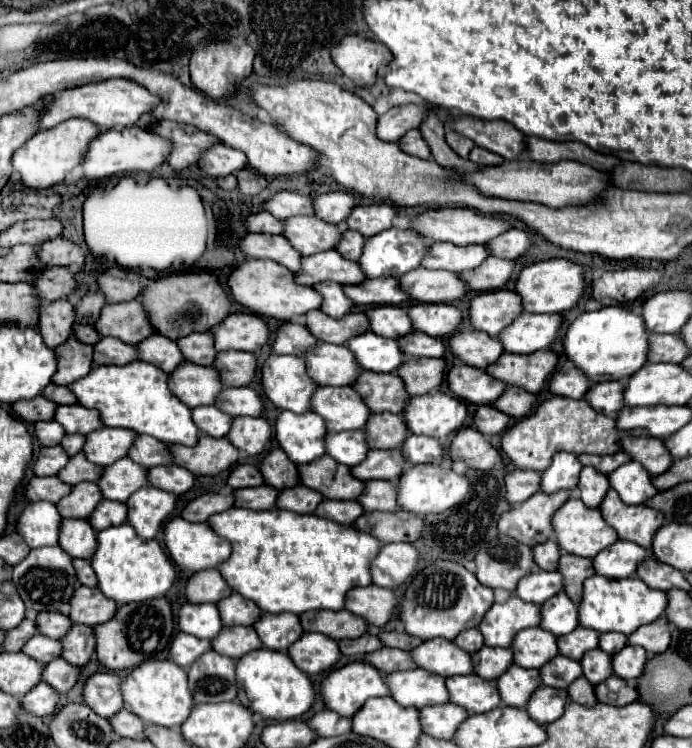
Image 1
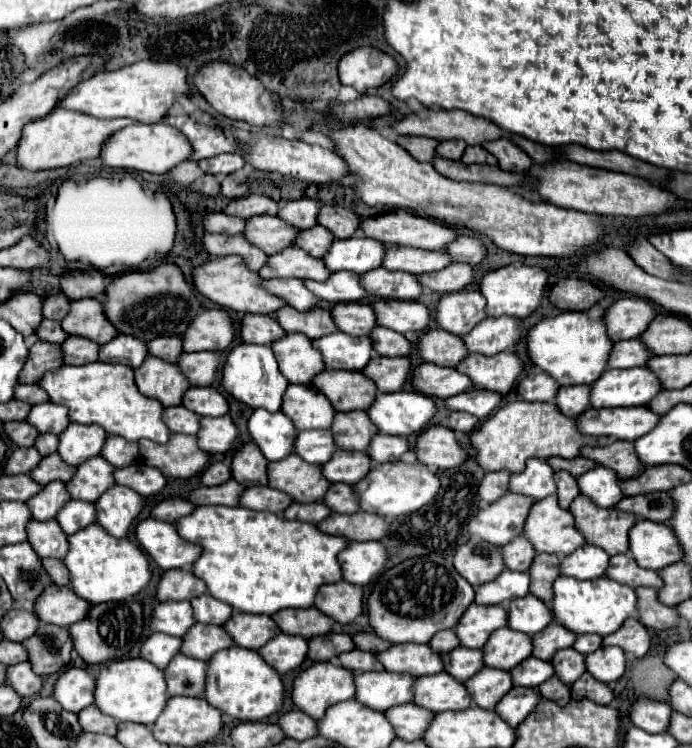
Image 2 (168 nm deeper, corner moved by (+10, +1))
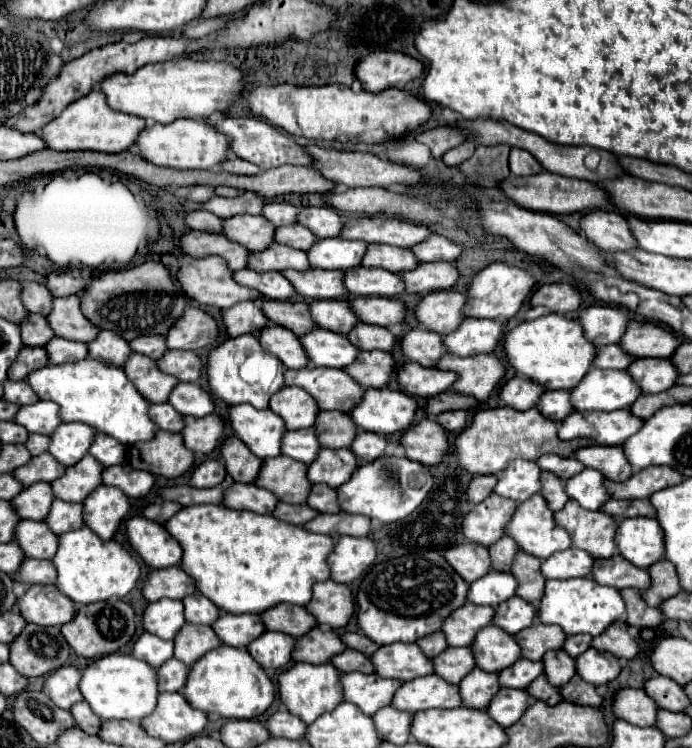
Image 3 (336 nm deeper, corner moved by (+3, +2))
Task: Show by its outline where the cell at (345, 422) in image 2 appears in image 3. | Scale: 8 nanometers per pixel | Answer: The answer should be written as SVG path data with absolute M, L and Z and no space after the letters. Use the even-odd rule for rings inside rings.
M319 411L313 427L319 445L331 449L351 447L351 439L357 435L355 423L343 411Z

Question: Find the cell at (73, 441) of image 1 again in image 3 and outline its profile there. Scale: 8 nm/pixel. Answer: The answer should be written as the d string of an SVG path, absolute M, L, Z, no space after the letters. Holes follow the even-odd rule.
M29 435L25 447L31 455L39 455L39 453L45 453L47 451L47 445L49 445L49 437L47 435Z

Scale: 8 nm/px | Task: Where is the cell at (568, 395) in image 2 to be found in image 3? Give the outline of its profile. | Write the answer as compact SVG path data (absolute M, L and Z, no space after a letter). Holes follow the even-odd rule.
M545 391L541 395L543 397L539 397L535 407L543 417L551 421L563 421L563 417L567 417L567 413L573 411L567 391Z

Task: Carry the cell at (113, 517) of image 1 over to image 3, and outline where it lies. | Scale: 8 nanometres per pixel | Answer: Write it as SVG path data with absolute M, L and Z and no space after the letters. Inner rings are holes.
M55 499L43 521L55 535L67 533L71 529L81 529L83 527L83 505L81 503L63 503L63 501Z

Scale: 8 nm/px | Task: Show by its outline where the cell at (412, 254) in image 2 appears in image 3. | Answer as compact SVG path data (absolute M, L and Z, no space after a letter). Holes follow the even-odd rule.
M371 243L371 245L367 245L367 253L363 255L361 265L363 267L379 267L379 269L399 273L399 271L413 269L417 265L417 261L409 249Z

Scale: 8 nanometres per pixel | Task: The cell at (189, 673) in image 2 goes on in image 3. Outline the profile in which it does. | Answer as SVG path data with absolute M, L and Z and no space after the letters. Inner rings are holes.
M175 657L171 661L165 661L159 669L157 669L157 683L159 683L159 691L183 691L183 685L187 681L189 675L189 667L183 665L181 661L177 661Z

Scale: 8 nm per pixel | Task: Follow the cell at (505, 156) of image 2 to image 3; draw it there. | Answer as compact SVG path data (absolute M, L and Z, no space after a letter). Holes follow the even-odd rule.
M511 149L511 155L509 155L509 167L511 167L511 173L517 175L517 177L527 177L527 175L537 175L543 171L541 163L535 161L535 157L523 149Z

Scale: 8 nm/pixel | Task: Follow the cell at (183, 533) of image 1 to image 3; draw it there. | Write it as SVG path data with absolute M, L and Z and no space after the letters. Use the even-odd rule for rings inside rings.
M131 517L125 523L125 533L131 549L149 565L149 567L171 567L179 565L179 557L183 551L179 543L167 535L163 525L155 525L155 521L147 521L145 517Z

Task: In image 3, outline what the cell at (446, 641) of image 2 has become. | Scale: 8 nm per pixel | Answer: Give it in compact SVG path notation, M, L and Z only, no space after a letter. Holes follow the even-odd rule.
M431 633L431 635L427 635L427 637L421 637L421 639L417 639L415 641L417 645L419 645L419 649L431 659L431 657L435 657L435 655L439 655L443 649L447 649L447 643L443 641L443 633Z

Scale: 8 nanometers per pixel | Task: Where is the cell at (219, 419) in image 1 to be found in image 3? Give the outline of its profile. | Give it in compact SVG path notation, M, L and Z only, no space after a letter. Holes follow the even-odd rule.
M169 403L151 405L151 407L149 407L149 417L151 417L151 421L153 421L159 429L163 429L163 431L179 433L179 431L183 429L181 413L177 413L175 409L171 409Z

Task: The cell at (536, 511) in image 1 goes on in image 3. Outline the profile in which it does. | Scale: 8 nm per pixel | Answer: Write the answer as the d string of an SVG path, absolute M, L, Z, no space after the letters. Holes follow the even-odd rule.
M491 493L487 501L477 503L463 517L461 527L465 539L489 547L491 543L503 537L503 525L507 525L511 513L515 513L515 503Z

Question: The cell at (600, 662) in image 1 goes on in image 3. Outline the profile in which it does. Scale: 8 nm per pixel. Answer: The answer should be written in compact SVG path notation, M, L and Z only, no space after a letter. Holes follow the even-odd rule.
M563 649L559 651L547 651L541 659L543 663L543 673L547 677L547 681L555 687L565 685L571 675L575 675L575 659L567 657L567 653L563 653Z

